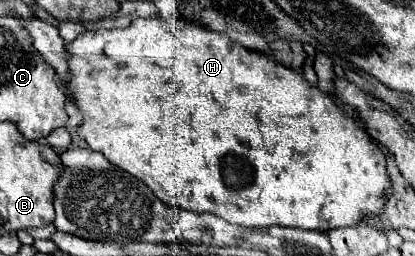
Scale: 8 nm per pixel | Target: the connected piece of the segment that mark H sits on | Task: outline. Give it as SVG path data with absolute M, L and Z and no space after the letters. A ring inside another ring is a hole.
M163 16L137 18L127 28L117 28L117 30L101 28L95 32L87 30L85 34L77 36L75 42L69 44L69 52L71 52L69 68L73 74L69 88L83 116L81 136L87 140L91 150L103 152L105 158L109 158L109 162L137 176L163 202L175 204L191 212L209 212L243 228L285 226L285 228L303 228L303 230L321 230L321 232L329 232L333 228L343 228L343 226L357 226L367 216L379 216L387 202L391 180L385 168L385 152L379 148L375 140L371 140L367 130L351 114L347 114L331 94L321 92L317 86L311 86L301 76L301 72L275 62L267 54L249 50L229 40L225 34L201 28L181 18L171 18L171 20Z

